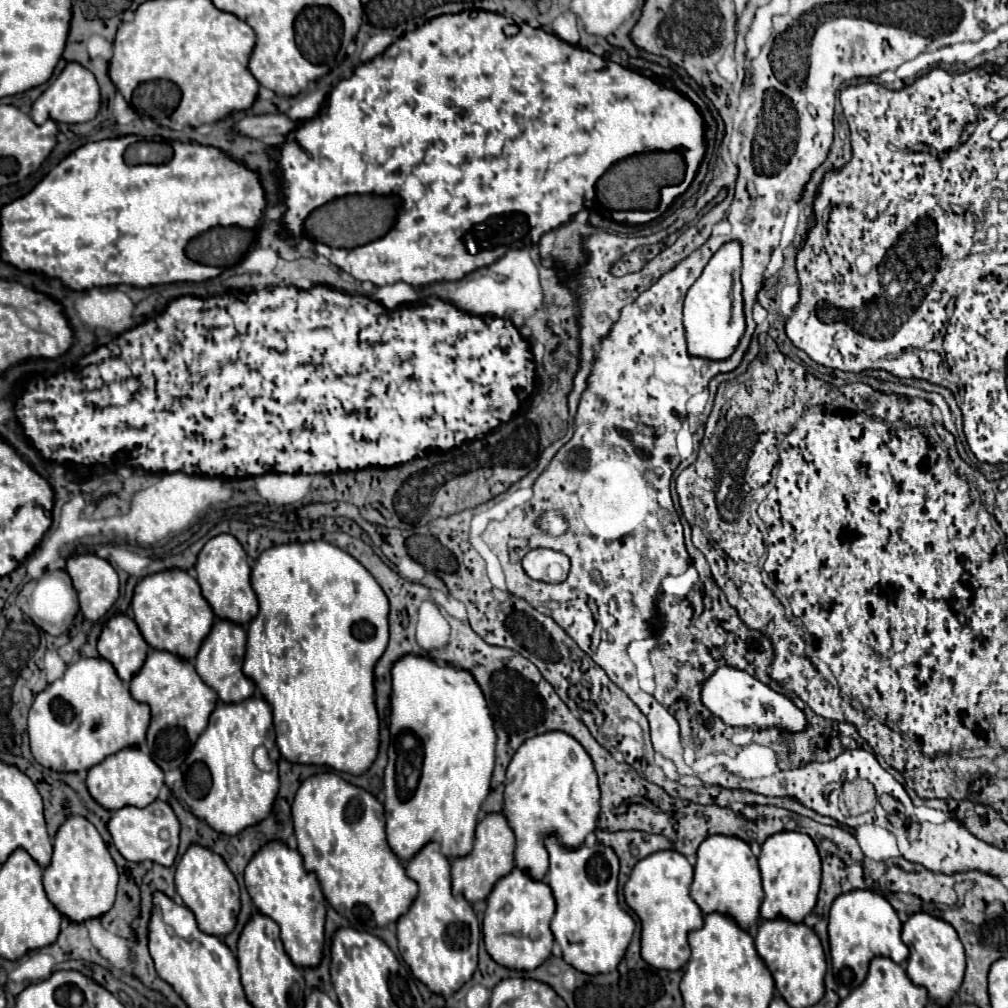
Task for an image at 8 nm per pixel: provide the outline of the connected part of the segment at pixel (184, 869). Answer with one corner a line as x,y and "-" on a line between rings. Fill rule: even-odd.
191,844
187,848
187,852
181,856
181,862
177,864
175,886
177,886
177,892
183,900
183,904
189,906
189,910
193,910
201,930
205,930
207,934
225,936
225,934
229,934
229,930
235,928
237,912
241,908
239,884
219,854
215,854
213,850
209,850
205,846

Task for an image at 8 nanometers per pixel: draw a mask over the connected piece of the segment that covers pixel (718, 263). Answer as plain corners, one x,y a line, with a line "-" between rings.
729,240
713,254
699,280
689,288
683,308
689,354
721,360
733,354
733,350
737,348
737,342
745,330
739,272
741,272
741,244
737,240

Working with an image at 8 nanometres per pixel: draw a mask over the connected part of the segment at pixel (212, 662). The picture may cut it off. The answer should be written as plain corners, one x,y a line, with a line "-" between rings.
215,620
211,632
207,634
207,638
203,640
197,656
195,656
195,666
197,666
197,674
201,674
201,678
205,678
207,686
213,686
213,690
217,690
219,698
223,702
241,702
245,698
249,698
249,694
253,694
255,684
251,678
247,678
243,674
243,656
245,656
245,630
243,626
231,622
231,620

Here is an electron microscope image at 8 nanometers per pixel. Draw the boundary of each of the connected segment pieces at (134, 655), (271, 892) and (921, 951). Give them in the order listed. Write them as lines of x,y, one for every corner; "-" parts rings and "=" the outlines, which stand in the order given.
117,614
105,622
97,640
97,650
113,664
119,678
129,682
129,678
133,678
133,674
141,668
141,662
149,652
149,644
129,616
=
279,840
265,844
245,868
245,886
259,912
279,924
289,958
297,966
317,966
323,954
325,898
315,872
303,868
301,854
=
915,912
903,924
901,938
909,948
907,976
915,984
925,986
929,996
935,998
937,1004
947,1006
951,996
959,990
963,974
965,974
965,950
961,946
957,932
953,930
953,926
941,918
931,916
931,914

